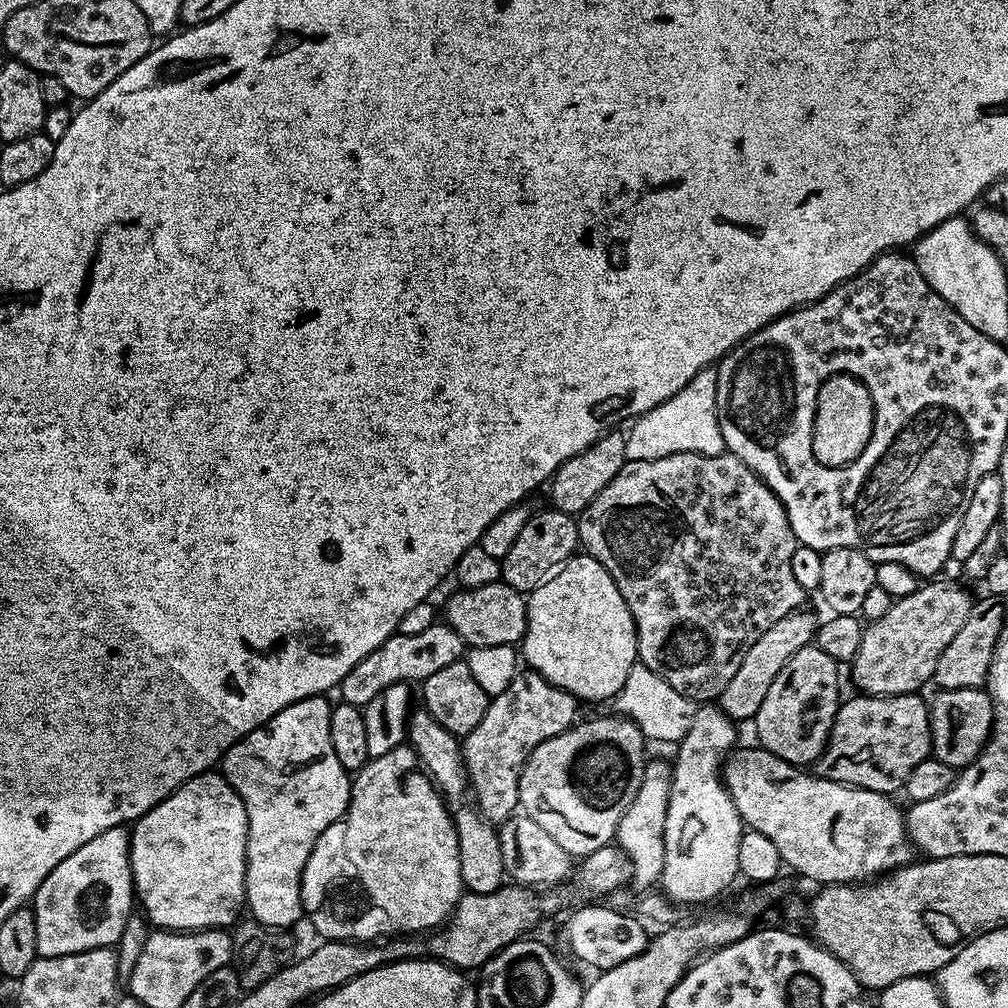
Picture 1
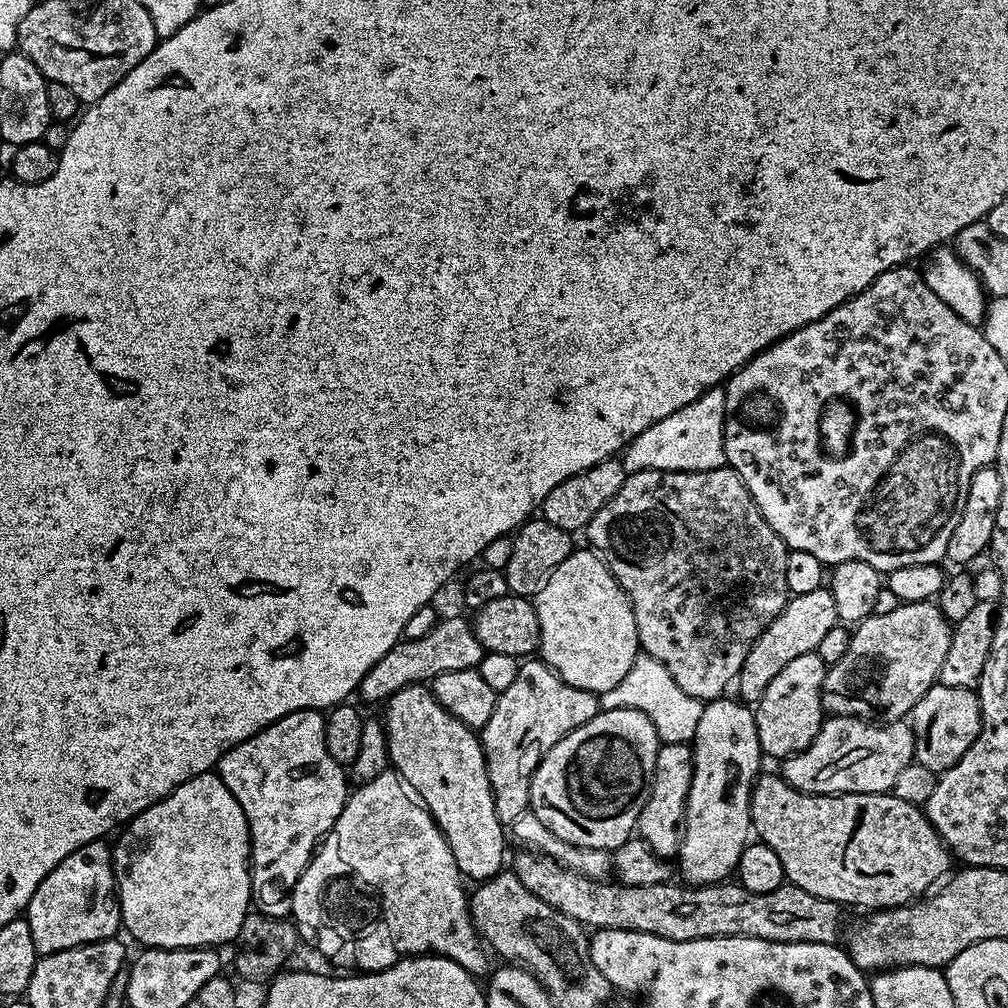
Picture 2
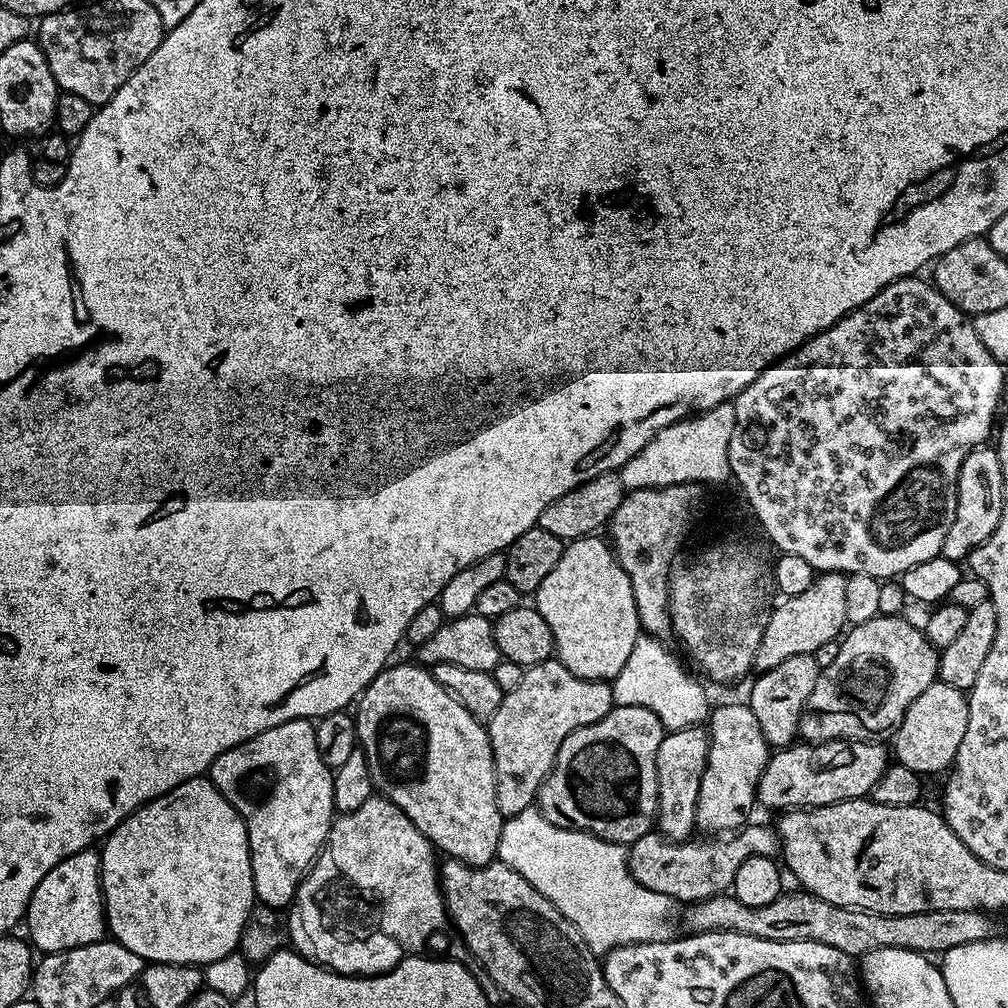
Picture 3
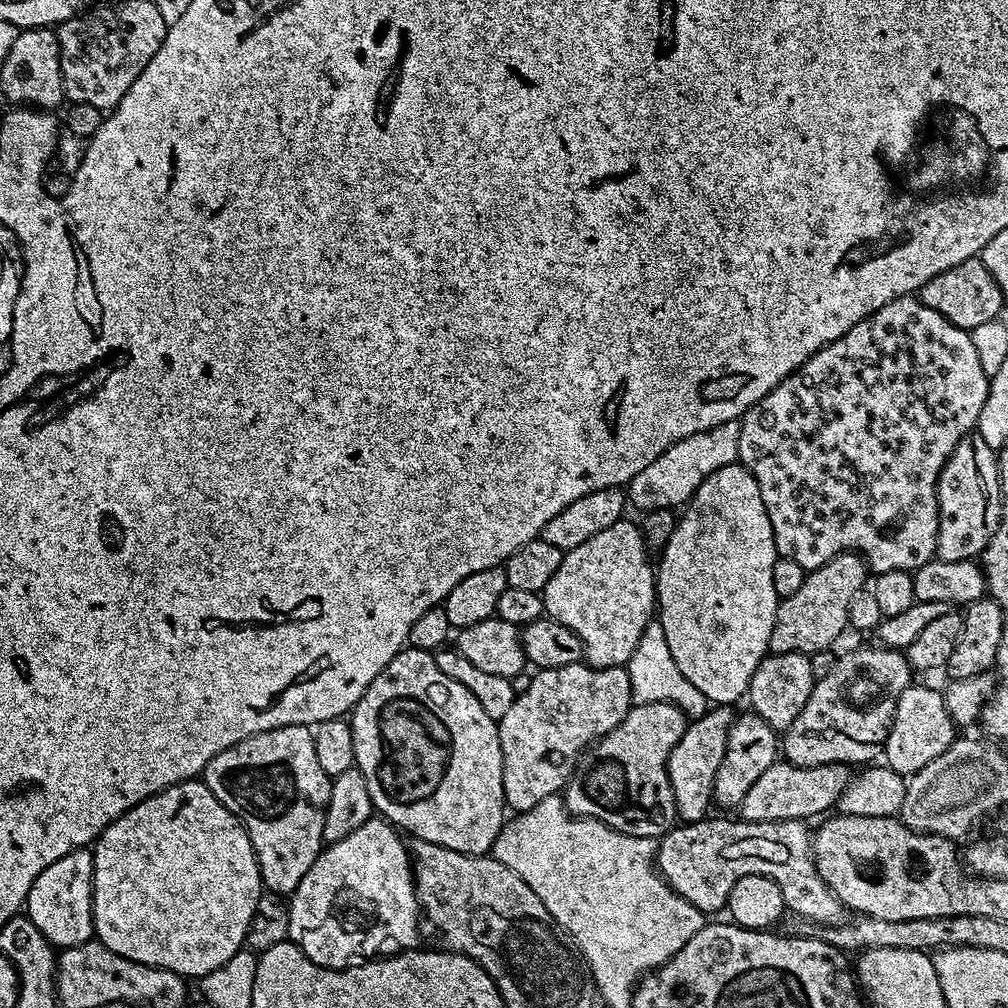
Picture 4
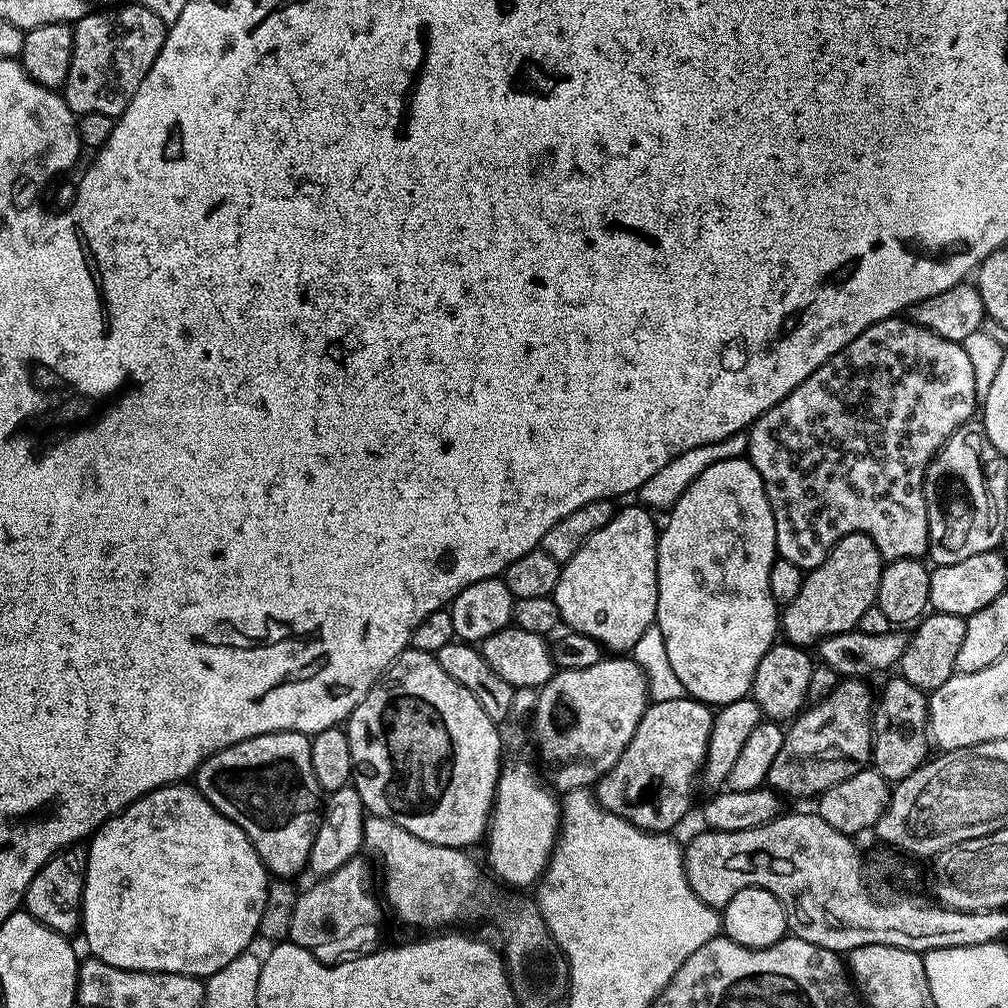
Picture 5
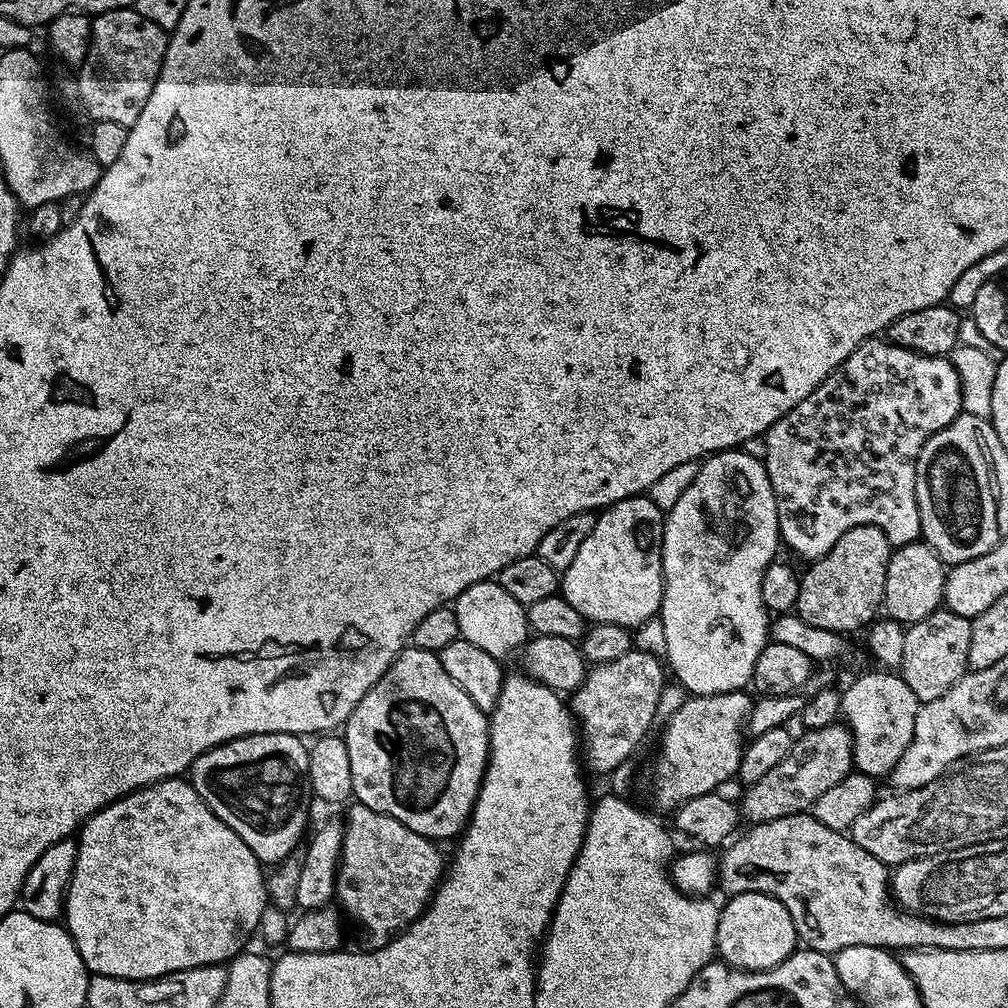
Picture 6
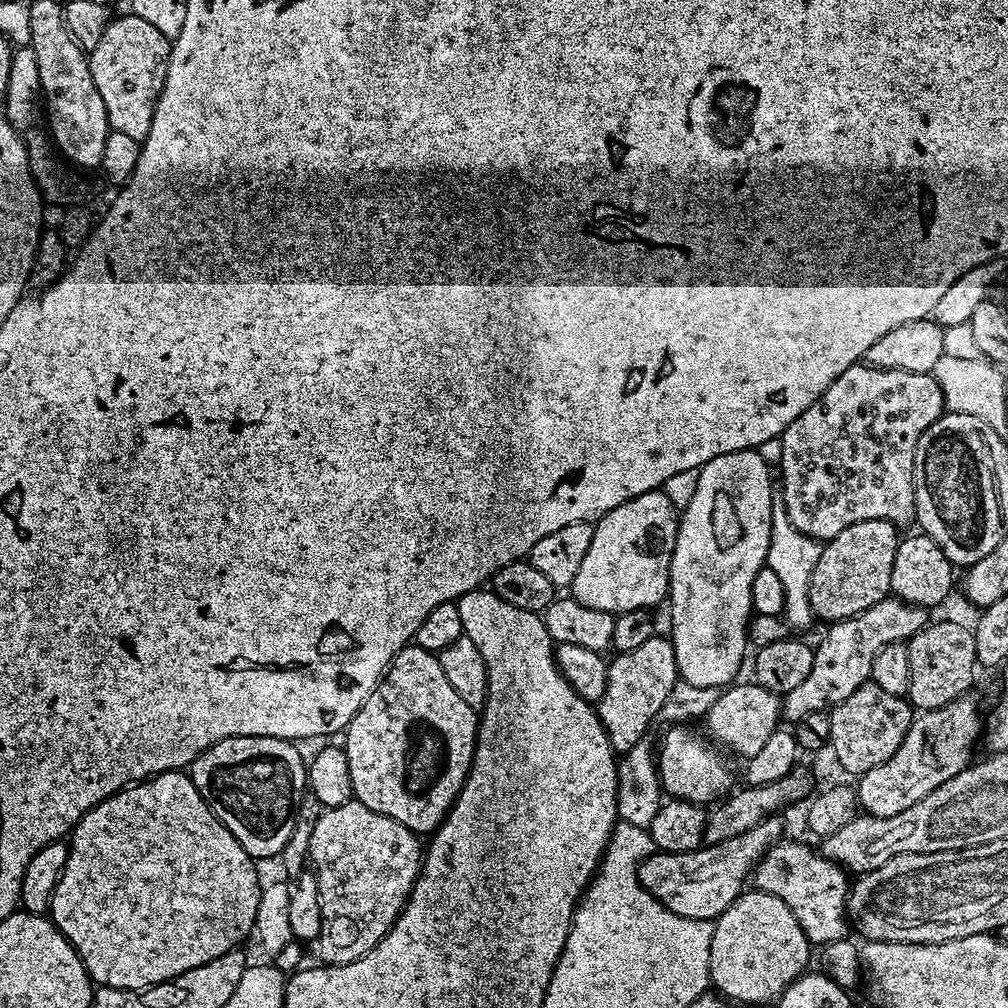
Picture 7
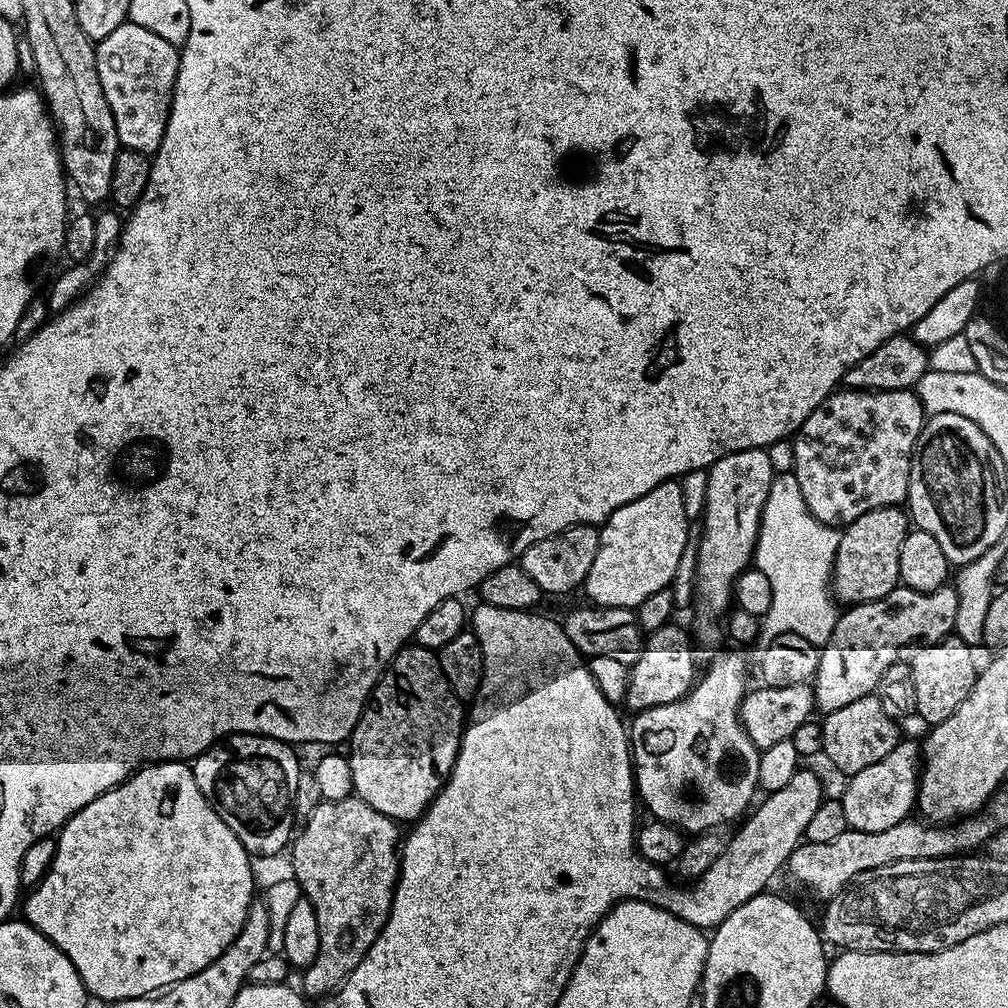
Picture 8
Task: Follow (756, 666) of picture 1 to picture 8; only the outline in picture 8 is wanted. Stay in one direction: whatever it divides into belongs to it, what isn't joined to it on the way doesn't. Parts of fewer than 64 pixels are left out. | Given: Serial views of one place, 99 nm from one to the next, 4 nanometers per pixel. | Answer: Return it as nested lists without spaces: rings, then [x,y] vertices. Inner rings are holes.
[[[903,507],[879,508],[862,514],[840,533],[836,562],[832,568],[831,590],[845,605],[865,604],[886,598],[900,584],[898,550],[910,530],[910,516]]]

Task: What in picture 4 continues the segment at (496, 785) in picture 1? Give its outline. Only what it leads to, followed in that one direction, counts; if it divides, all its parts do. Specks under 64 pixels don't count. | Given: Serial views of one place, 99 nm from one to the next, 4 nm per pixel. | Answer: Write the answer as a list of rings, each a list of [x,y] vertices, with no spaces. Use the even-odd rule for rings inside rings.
[[[587,662],[542,668],[533,675],[530,690],[517,696],[514,706],[506,710],[506,715],[498,721],[498,742],[502,746],[502,786],[504,803],[513,813],[530,810],[542,798],[555,796],[572,779],[572,773],[589,746],[601,740],[622,718],[626,718],[628,709],[633,707],[632,691],[627,667],[593,668]]]

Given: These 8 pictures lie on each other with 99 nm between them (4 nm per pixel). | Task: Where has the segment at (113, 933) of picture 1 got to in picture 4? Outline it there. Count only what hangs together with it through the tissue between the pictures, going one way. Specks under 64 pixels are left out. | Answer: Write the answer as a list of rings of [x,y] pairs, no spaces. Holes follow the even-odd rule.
[[[87,847],[76,848],[70,854],[58,858],[30,886],[26,915],[48,939],[53,948],[63,950],[93,939],[92,927],[92,852]]]

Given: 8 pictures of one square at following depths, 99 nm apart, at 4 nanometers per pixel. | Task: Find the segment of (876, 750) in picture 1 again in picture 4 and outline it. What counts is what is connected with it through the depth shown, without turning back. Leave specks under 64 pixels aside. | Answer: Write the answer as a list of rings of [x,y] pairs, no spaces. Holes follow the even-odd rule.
[[[777,762],[768,767],[766,774],[746,790],[746,798],[738,805],[739,819],[750,822],[774,822],[775,820],[811,821],[811,816],[823,817],[829,810],[835,809],[840,803],[840,796],[846,790],[850,779],[850,768],[846,764],[823,764],[822,766],[794,766],[787,762]]]

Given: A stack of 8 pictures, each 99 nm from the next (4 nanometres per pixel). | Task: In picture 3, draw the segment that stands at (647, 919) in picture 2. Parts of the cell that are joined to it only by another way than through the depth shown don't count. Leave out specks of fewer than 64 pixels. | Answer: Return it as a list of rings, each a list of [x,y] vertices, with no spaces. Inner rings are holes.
[[[785,890],[774,902],[766,906],[744,906],[731,894],[711,896],[695,900],[683,910],[684,924],[689,933],[737,932],[754,938],[766,938],[778,942],[809,940],[822,942],[834,950],[842,950],[847,956],[859,958],[879,948],[905,948],[911,952],[943,954],[954,946],[966,946],[970,942],[986,942],[1001,935],[995,915],[974,910],[930,910],[922,914],[882,914],[867,912],[864,908],[834,906],[822,898],[803,890]]]

